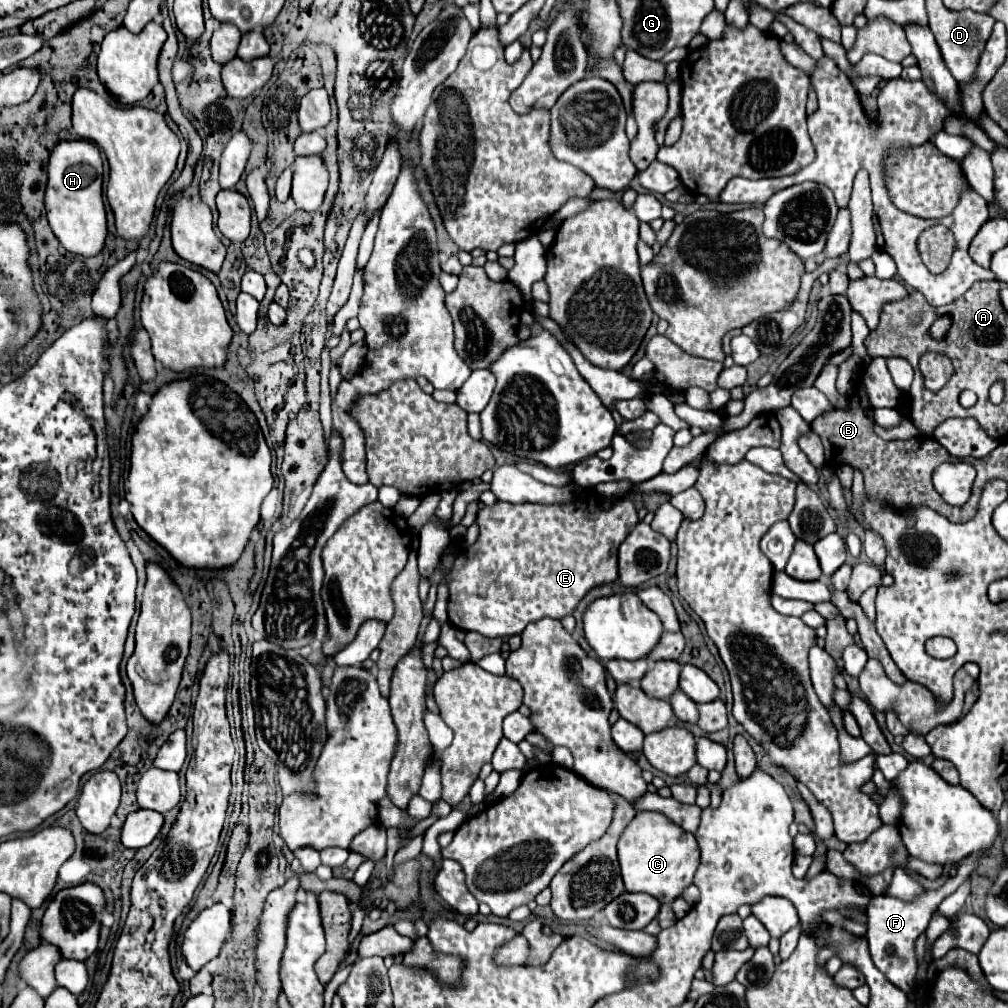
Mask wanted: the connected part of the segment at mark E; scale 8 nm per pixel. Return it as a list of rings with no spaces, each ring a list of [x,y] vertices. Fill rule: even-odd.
[[[586,489],[576,501],[564,505],[510,505],[504,501],[496,501],[490,507],[478,511],[478,541],[468,549],[458,549],[454,543],[456,561],[452,571],[444,577],[436,567],[430,583],[438,585],[442,579],[450,585],[448,599],[448,619],[452,625],[464,631],[478,631],[488,637],[510,637],[522,633],[524,627],[542,617],[562,619],[564,615],[572,615],[576,605],[584,599],[584,595],[602,585],[612,583],[618,577],[618,545],[626,539],[626,535],[640,521],[634,501],[630,497],[618,499],[612,509],[600,509],[600,497],[596,491]]]

